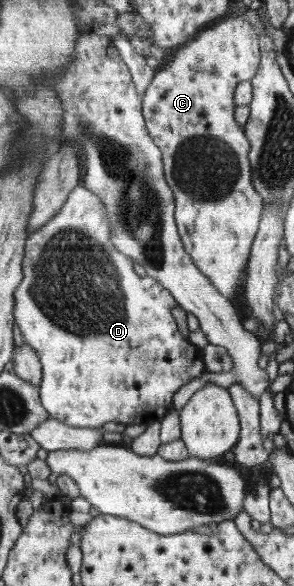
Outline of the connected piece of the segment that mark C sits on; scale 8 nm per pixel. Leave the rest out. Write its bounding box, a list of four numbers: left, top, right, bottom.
[143,16,265,298]

